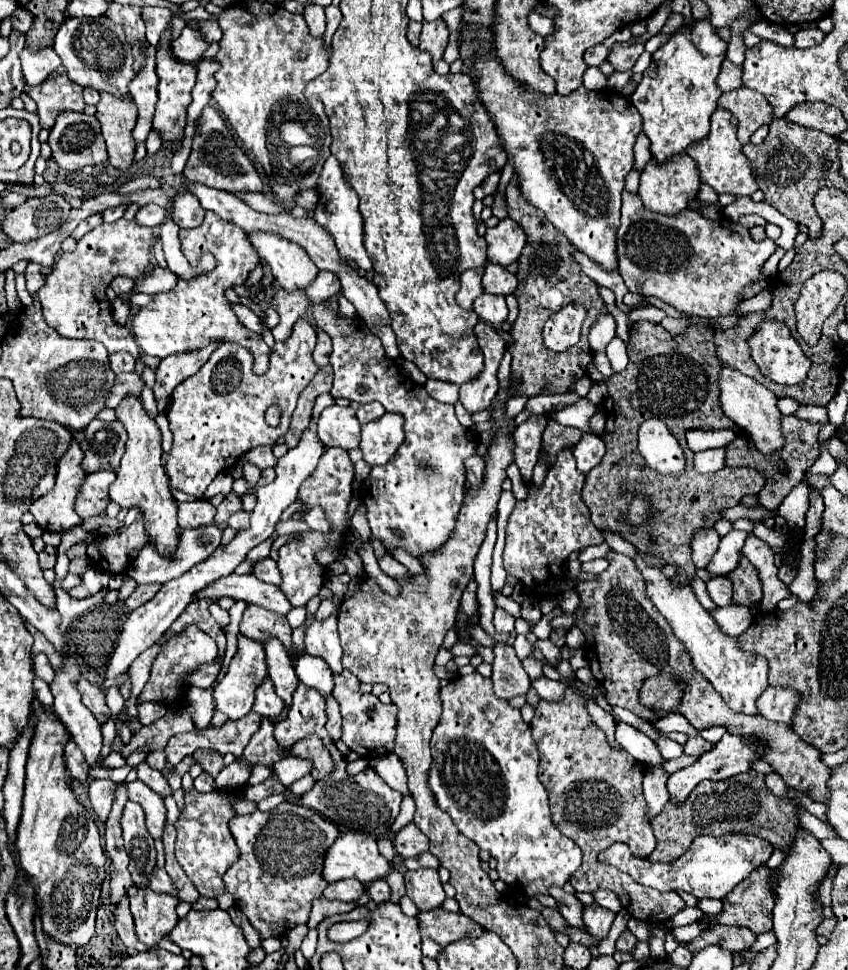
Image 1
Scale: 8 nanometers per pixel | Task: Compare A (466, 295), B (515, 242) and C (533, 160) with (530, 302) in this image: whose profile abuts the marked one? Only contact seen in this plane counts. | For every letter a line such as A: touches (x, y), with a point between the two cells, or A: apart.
A: apart
B: touches (524, 233)
C: touches (542, 213)

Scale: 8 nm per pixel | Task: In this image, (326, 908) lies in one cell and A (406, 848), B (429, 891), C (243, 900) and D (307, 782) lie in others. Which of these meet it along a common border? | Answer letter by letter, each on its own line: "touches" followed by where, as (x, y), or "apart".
A: apart
B: apart
C: touches (311, 909)
D: apart

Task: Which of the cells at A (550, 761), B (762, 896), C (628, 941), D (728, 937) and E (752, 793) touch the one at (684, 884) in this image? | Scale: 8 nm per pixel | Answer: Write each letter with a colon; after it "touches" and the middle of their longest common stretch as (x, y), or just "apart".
A: touches (627, 873)
B: touches (742, 880)
C: apart
D: apart
E: touches (715, 836)

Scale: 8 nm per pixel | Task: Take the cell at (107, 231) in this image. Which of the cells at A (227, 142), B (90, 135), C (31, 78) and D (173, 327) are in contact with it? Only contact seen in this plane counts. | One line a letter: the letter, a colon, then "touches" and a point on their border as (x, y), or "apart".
A: apart
B: apart
C: apart
D: touches (135, 341)

